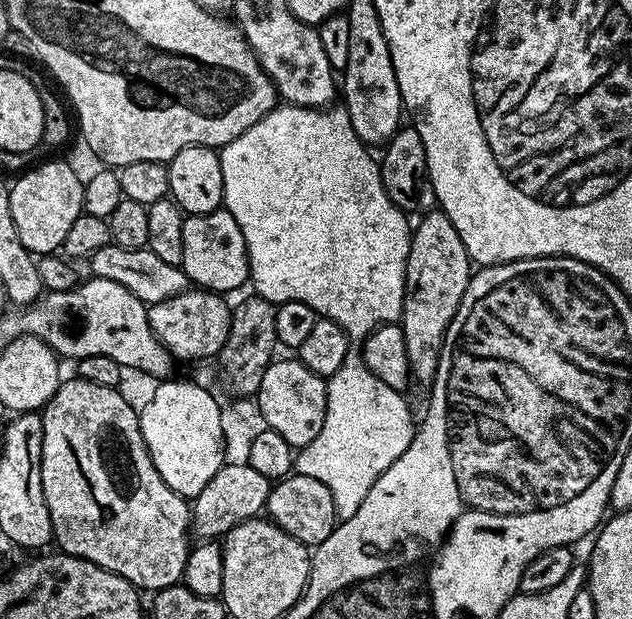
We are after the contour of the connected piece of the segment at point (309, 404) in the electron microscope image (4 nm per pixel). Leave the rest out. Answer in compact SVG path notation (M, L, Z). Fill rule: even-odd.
M286 357L290 358L271 362L264 372L256 397L269 429L280 432L290 446L301 448L312 444L312 440L320 436L320 428L324 428L327 379L312 372L297 357Z

